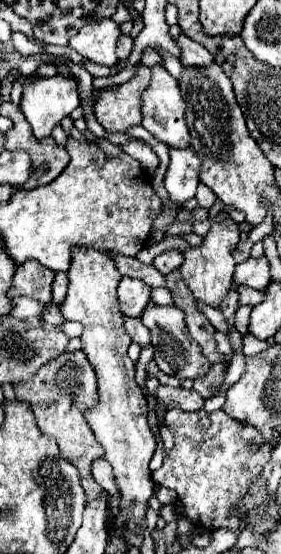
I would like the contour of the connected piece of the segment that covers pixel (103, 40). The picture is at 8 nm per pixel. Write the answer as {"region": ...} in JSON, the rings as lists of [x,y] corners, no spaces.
{"region":[[[103,19],[101,23],[81,27],[81,31],[69,41],[69,47],[97,65],[115,67],[117,65],[115,47],[119,37],[121,37],[119,25],[113,19]]]}

